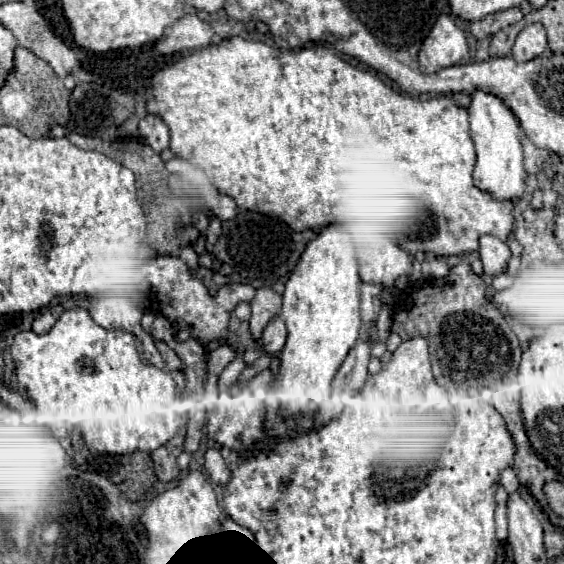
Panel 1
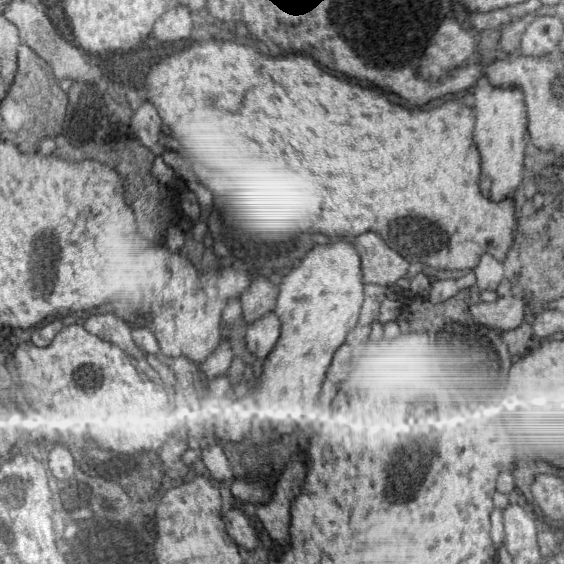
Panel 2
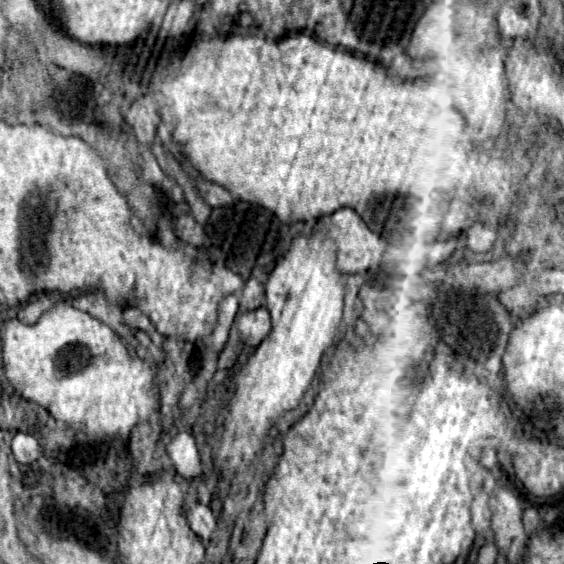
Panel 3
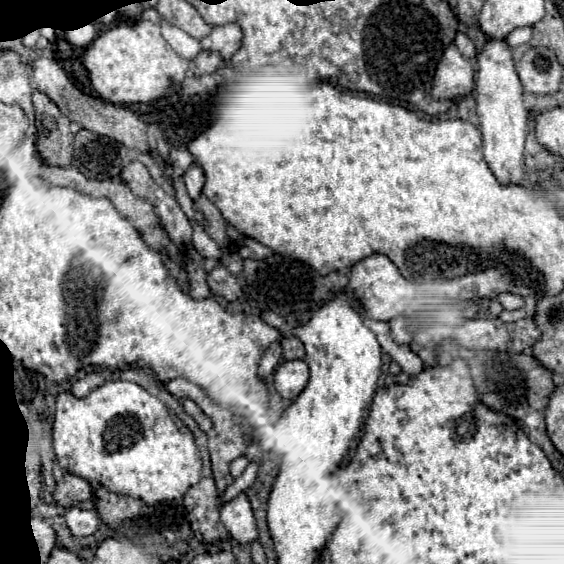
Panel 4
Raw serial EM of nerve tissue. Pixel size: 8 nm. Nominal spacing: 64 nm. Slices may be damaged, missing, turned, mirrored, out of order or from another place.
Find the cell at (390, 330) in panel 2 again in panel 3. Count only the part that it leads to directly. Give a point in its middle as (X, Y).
(381, 322)

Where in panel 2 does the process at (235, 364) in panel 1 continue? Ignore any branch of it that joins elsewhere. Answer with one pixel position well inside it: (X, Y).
(216, 391)

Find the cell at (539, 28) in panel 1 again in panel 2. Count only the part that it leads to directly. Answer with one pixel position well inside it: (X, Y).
(544, 35)

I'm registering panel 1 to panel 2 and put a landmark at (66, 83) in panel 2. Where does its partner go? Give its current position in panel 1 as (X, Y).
(68, 79)

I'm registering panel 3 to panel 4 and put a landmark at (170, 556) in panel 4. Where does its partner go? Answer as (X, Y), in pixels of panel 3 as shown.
(113, 487)

